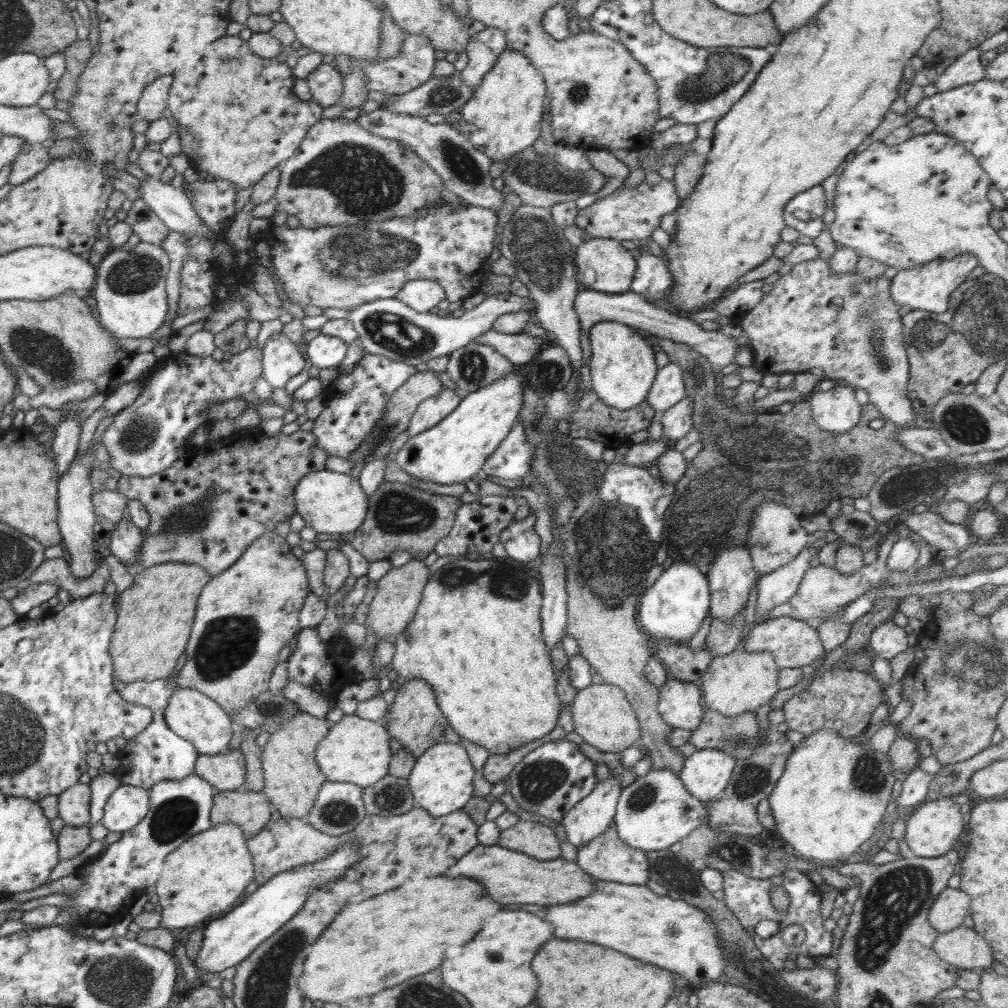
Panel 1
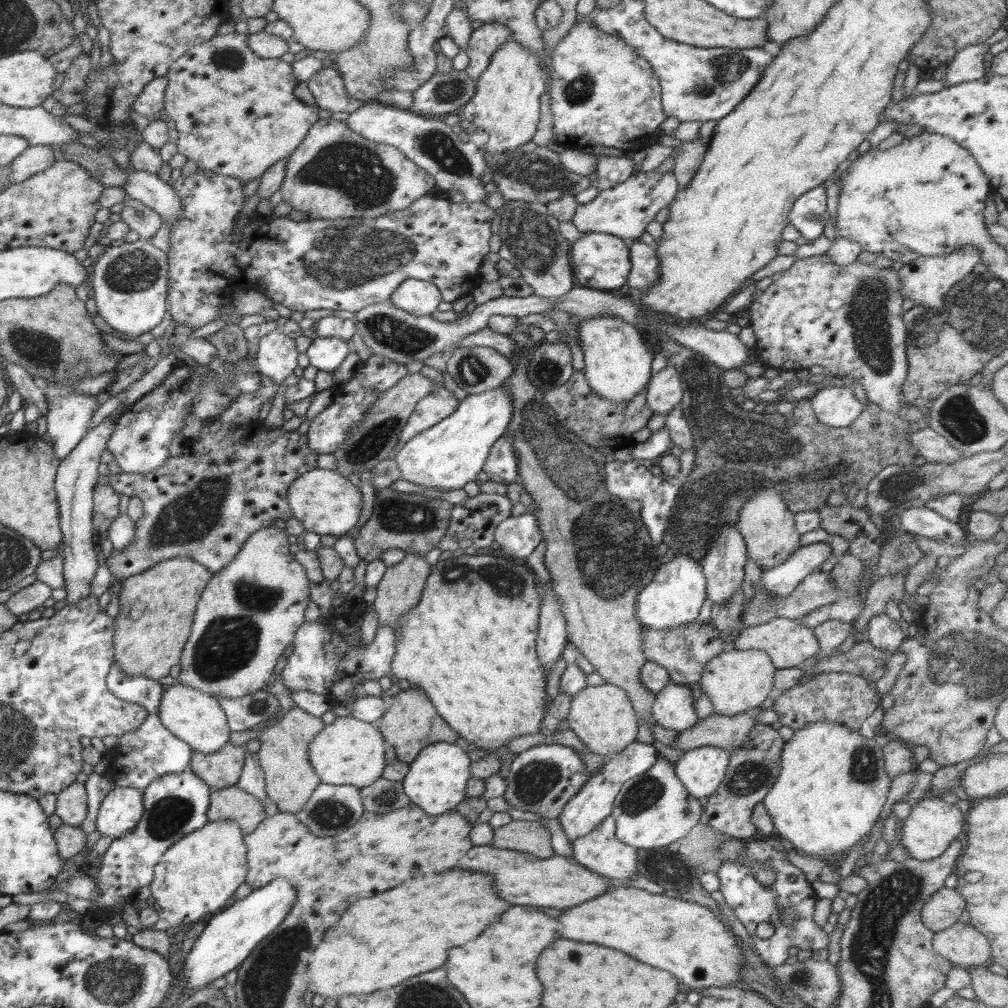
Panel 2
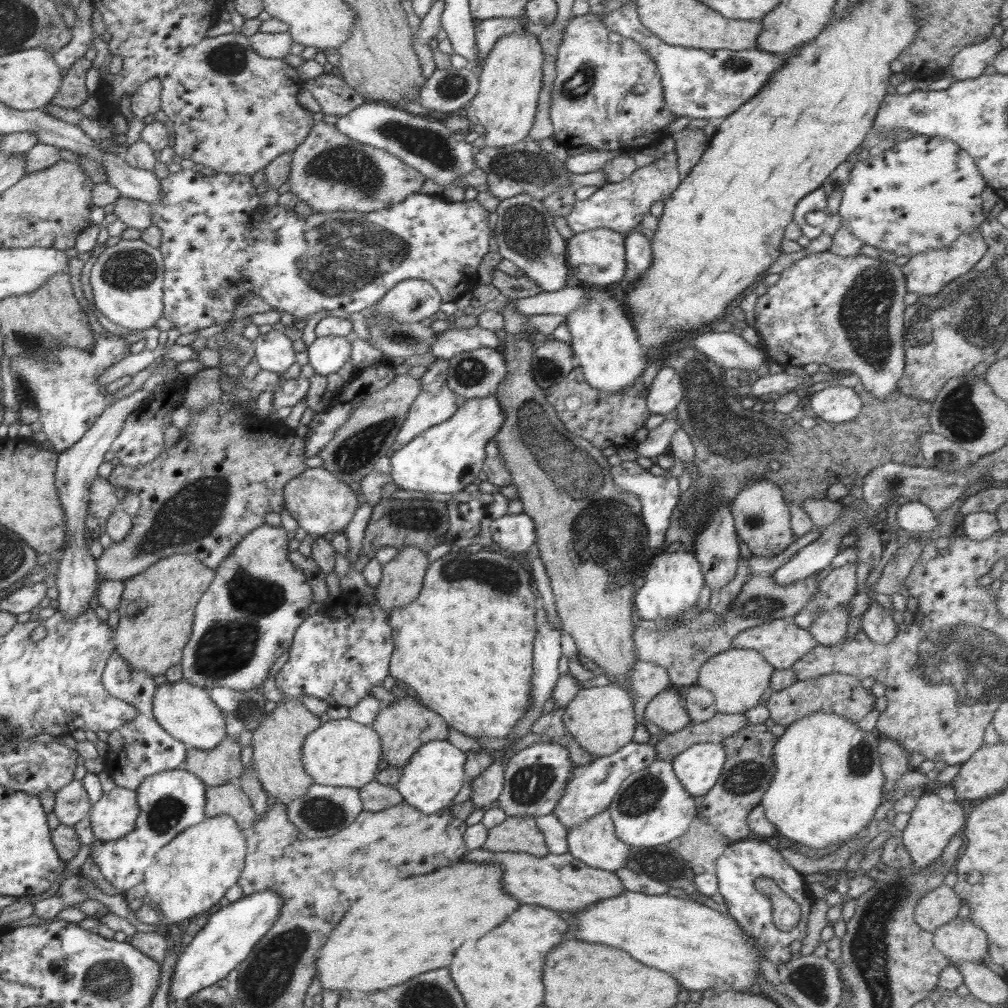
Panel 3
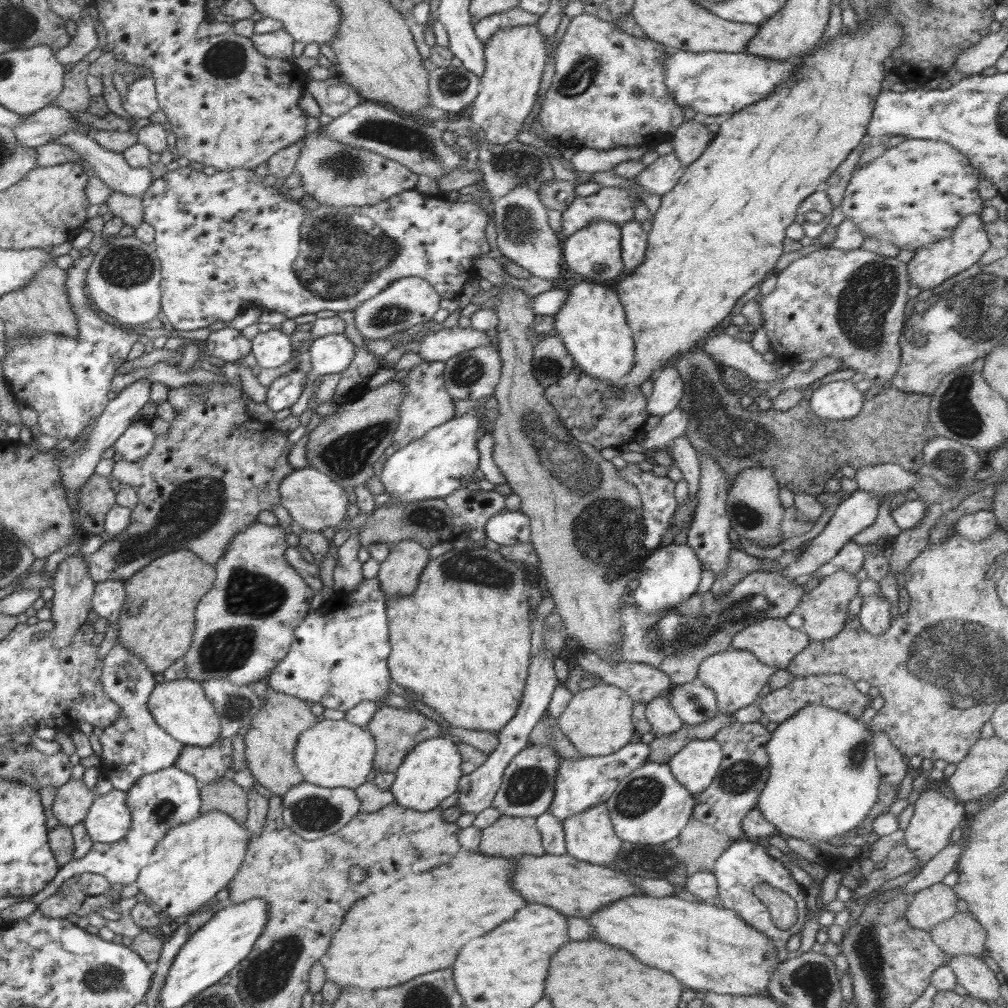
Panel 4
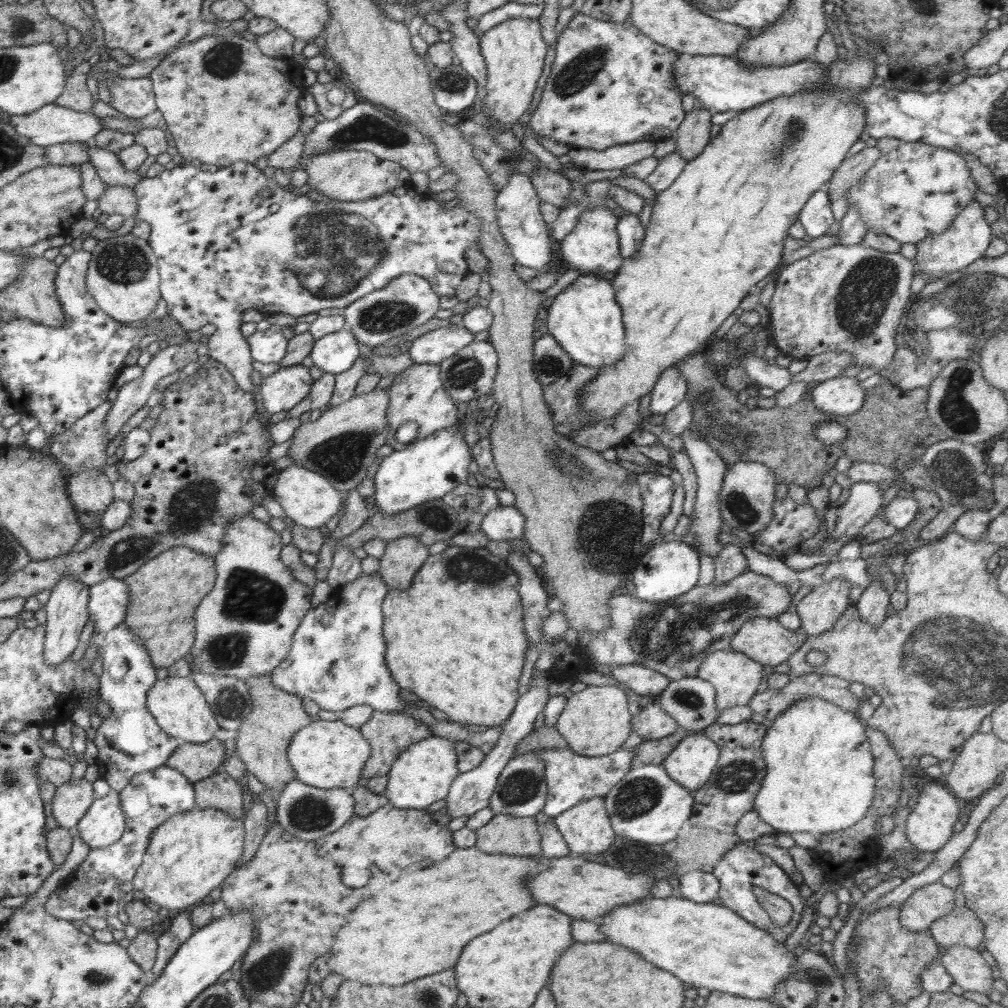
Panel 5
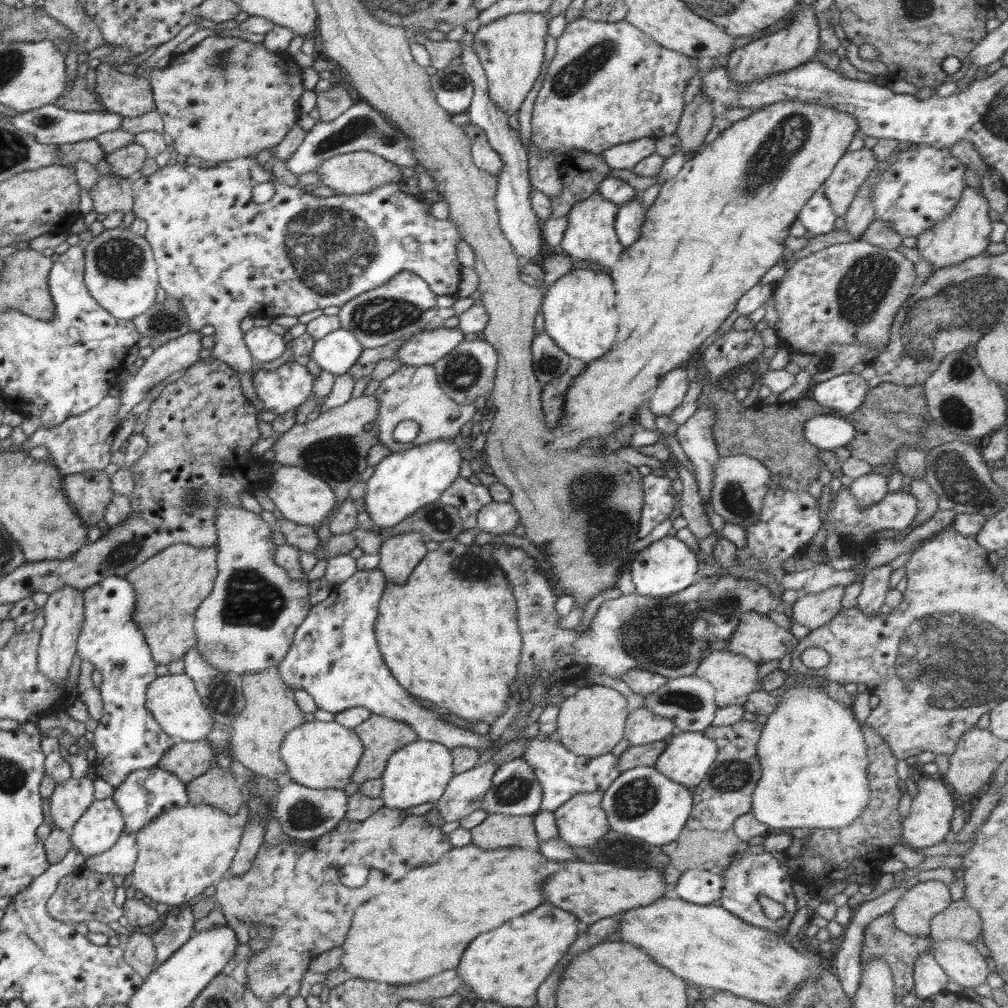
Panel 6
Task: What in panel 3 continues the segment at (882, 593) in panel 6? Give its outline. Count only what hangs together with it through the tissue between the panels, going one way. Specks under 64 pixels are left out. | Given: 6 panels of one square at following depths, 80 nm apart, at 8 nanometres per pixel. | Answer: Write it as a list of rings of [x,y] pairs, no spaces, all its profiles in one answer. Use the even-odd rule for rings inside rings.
[[[872,603],[863,613],[861,630],[870,640],[878,644],[888,644],[895,639],[897,626],[890,611],[880,603]]]

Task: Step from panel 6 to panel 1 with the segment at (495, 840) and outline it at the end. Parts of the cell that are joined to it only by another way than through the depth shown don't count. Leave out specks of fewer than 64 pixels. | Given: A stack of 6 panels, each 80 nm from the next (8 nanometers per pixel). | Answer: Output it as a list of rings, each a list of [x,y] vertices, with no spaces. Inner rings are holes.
[[[520,820],[514,826],[501,830],[497,844],[538,860],[554,860],[561,856],[554,831],[535,821]]]

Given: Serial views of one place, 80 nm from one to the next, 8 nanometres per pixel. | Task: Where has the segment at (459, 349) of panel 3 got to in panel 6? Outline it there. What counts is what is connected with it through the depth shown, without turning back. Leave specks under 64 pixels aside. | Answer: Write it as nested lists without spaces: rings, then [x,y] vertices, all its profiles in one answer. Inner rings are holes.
[[[438,327],[414,333],[392,357],[406,366],[433,365],[464,340],[465,334],[460,329]]]

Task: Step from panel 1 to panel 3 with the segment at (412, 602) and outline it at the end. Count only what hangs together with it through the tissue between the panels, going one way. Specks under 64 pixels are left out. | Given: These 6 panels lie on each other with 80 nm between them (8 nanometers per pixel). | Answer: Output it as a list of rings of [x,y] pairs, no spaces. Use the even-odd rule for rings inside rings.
[[[418,547],[400,549],[390,562],[383,564],[375,597],[387,616],[393,608],[403,607],[419,595],[428,565],[427,553]]]

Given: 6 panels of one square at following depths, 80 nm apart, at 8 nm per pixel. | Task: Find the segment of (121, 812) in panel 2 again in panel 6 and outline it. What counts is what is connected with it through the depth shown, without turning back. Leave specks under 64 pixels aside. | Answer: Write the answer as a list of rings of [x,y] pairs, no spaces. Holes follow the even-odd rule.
[[[94,799],[70,831],[70,842],[87,859],[114,846],[123,828],[125,823],[114,799]]]

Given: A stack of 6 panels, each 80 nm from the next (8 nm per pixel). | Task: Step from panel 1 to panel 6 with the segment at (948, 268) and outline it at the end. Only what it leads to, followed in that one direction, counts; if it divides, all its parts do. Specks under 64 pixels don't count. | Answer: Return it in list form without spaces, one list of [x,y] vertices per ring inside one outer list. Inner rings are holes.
[[[968,185],[968,188],[964,188],[960,202],[956,204],[948,220],[938,222],[932,230],[918,236],[918,253],[923,260],[932,265],[934,271],[958,266],[966,260],[985,254],[987,246],[991,244],[990,233],[992,231],[988,210],[990,210],[989,202]]]

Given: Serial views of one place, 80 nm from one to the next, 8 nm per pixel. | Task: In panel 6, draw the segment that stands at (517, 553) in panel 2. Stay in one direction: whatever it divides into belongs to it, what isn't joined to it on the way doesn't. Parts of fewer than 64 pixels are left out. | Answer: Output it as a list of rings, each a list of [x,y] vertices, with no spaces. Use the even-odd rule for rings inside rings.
[[[508,502],[484,505],[477,514],[477,526],[490,534],[514,534],[521,531],[519,512]]]

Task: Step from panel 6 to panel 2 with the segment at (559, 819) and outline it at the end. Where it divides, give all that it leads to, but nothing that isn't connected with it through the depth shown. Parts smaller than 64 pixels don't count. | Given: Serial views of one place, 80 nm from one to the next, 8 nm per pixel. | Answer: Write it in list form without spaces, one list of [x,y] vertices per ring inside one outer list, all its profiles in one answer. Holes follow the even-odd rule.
[[[612,816],[602,820],[587,835],[576,837],[571,842],[573,848],[573,858],[576,862],[584,865],[588,870],[597,872],[608,877],[613,882],[625,883],[630,876],[637,872],[638,854],[637,848],[624,844],[615,835],[615,820]]]

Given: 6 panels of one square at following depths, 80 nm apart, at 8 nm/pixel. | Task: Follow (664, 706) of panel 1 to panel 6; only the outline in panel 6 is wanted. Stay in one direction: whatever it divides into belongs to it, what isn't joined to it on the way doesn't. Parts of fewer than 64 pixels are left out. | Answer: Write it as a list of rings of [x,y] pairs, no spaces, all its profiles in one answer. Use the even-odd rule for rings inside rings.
[[[645,707],[630,711],[625,725],[624,739],[630,746],[648,745],[666,740],[674,734],[676,728],[670,719],[654,715],[654,711]]]

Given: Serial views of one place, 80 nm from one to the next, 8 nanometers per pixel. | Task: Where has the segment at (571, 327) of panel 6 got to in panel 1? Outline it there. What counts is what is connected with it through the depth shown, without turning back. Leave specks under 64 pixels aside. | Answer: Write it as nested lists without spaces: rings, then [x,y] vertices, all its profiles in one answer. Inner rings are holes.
[[[598,322],[590,330],[590,350],[592,388],[609,407],[626,410],[647,400],[658,369],[654,349],[646,335],[618,322]]]

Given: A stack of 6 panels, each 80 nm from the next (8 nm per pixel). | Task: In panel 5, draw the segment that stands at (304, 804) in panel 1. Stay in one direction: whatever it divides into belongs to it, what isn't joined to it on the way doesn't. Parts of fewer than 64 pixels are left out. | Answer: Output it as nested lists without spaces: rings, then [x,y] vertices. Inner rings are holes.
[[[270,675],[248,678],[245,684],[248,686],[254,708],[239,727],[236,737],[238,756],[244,762],[246,770],[254,774],[267,790],[281,791],[287,782],[296,778],[287,757],[288,746],[295,733],[306,728],[312,718],[304,711],[304,702],[300,697],[272,686]]]

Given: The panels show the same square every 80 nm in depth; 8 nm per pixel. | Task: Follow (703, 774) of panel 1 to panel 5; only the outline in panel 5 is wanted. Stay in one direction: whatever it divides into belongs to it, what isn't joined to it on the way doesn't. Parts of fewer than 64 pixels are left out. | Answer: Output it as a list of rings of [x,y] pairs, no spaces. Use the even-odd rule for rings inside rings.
[[[691,734],[661,762],[668,776],[693,792],[702,788],[715,772],[720,748],[703,734]]]

